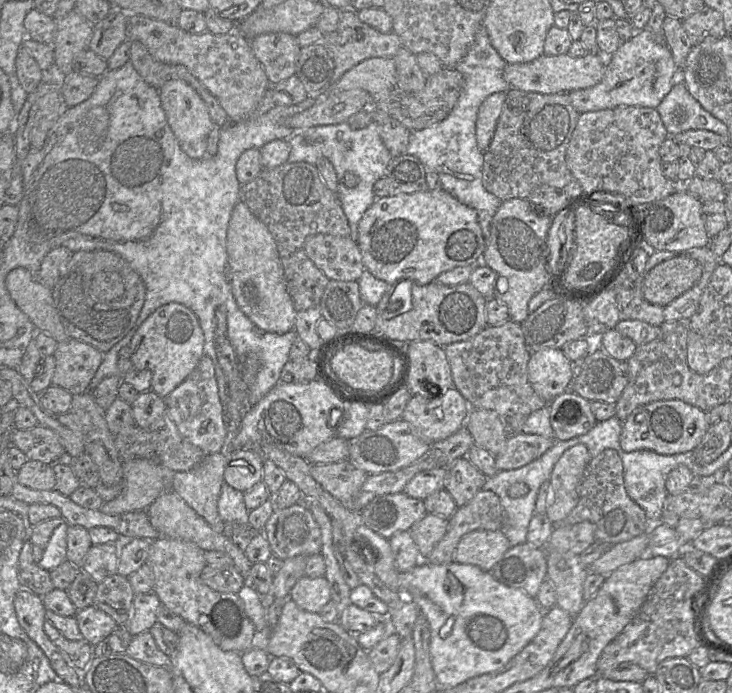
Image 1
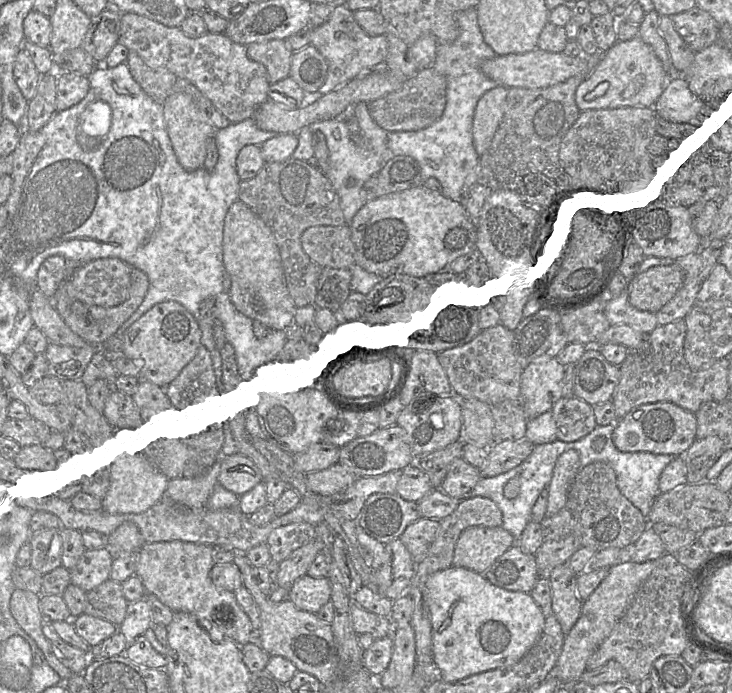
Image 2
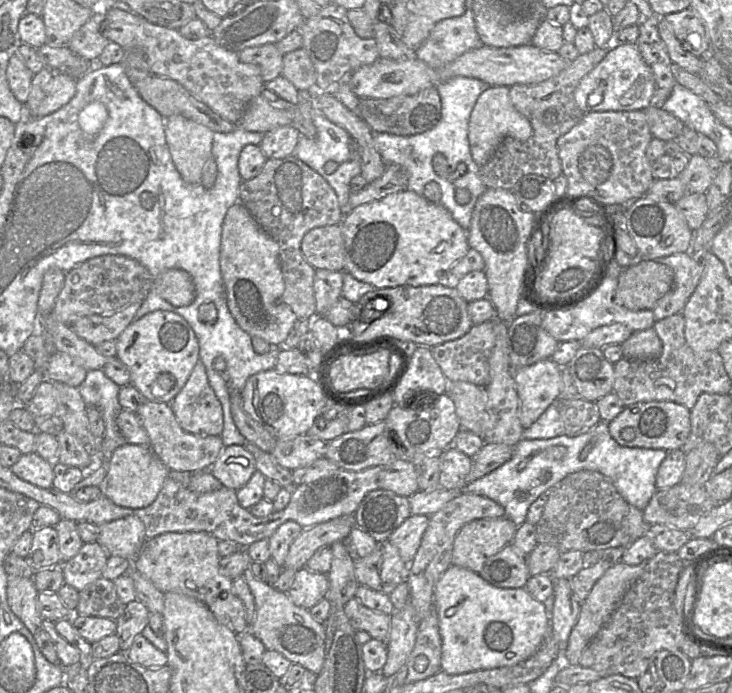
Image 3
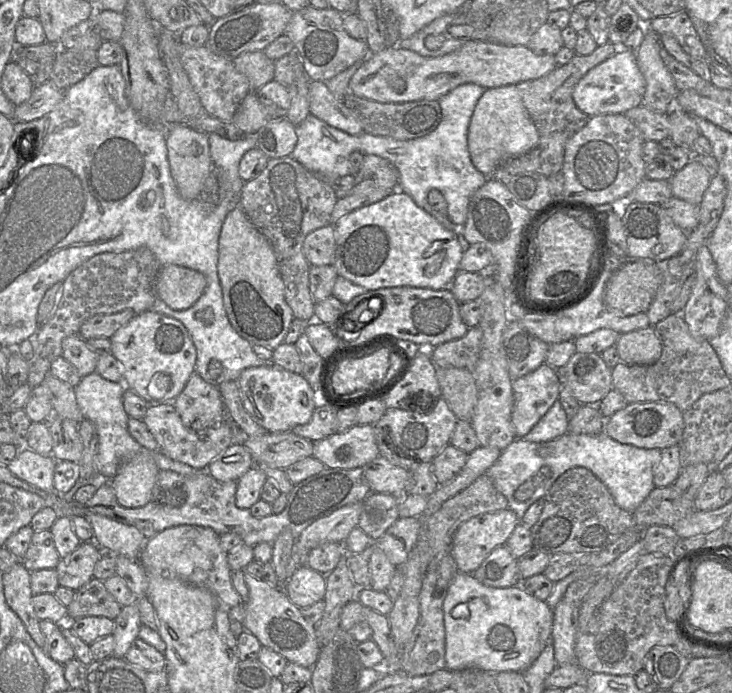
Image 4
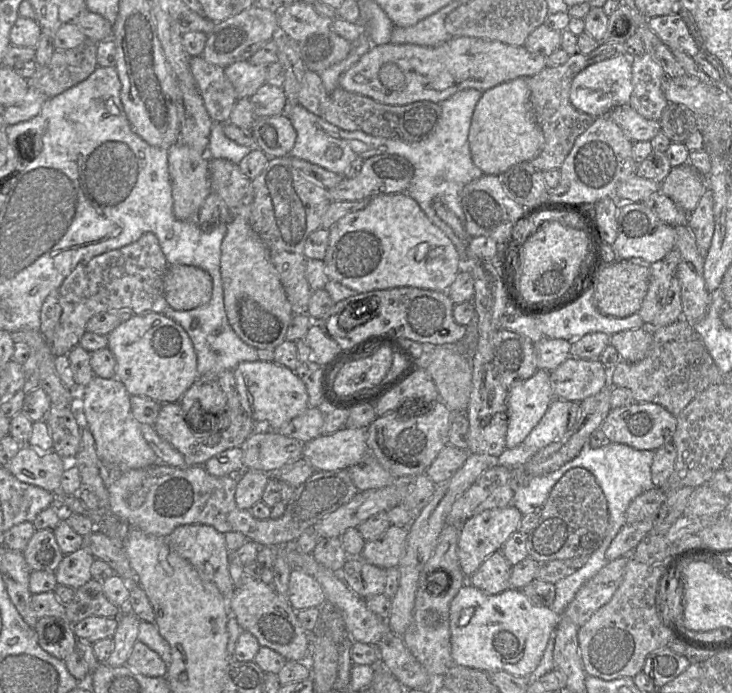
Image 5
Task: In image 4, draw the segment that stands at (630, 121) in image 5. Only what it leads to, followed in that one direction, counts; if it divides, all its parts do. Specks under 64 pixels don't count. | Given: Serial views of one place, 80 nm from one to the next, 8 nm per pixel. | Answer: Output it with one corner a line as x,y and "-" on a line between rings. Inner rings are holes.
638,106
627,110
624,115
638,128
645,141
659,142
669,137
669,121
667,114
660,114

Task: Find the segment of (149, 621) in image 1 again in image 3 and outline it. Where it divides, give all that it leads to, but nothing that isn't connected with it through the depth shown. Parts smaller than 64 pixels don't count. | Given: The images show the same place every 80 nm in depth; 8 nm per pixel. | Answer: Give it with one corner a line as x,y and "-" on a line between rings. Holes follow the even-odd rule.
138,600
125,606
123,613
115,620
120,652
127,653
135,638
148,625
149,614
149,610

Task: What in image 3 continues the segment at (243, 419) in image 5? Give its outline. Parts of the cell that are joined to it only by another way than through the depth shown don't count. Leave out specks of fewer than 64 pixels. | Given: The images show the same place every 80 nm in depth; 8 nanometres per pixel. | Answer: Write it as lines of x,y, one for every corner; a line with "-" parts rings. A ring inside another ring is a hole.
145,401
136,414
149,437
148,447
169,470
180,472
208,470
224,448
220,435
199,436
184,431
176,421
170,404

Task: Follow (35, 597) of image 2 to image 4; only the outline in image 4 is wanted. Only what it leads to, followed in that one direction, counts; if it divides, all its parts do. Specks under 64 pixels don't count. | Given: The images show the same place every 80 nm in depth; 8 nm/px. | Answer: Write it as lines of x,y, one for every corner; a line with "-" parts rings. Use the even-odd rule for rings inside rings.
22,561
3,573
3,587
7,604
23,622
34,642
45,651
45,637
33,605
31,572
25,568

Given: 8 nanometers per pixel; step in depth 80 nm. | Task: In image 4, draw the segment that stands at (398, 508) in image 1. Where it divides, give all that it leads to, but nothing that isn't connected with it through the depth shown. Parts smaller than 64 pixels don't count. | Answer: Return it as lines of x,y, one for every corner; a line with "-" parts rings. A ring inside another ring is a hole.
371,492
362,502
358,526
372,541
382,537
398,519
400,496

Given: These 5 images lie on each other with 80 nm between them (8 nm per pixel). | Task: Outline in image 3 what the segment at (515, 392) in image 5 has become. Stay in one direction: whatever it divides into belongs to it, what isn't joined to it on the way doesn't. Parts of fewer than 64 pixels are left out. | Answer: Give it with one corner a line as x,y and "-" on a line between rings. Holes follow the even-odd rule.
551,358
514,370
519,418
524,429
555,403
562,390
562,368

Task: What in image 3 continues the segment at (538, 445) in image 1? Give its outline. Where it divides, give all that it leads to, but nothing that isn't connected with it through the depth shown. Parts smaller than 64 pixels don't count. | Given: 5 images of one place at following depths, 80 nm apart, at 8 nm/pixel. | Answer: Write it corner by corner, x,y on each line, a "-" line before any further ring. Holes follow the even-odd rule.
484,443
480,451
472,458
472,467
466,477
466,483
470,483
508,461
513,452
513,446
502,443

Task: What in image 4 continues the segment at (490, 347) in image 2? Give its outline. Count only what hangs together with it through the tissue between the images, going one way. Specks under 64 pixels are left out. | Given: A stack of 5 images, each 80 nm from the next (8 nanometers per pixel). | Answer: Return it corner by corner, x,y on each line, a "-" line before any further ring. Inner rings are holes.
479,325
468,327
463,337
435,346
431,352
431,359
436,367
464,368
474,375
482,337
483,332

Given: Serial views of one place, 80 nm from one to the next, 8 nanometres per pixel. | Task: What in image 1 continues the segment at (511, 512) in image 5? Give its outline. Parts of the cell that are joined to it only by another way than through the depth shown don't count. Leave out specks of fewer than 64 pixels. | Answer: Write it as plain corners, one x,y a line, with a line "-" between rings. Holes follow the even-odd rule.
501,529
475,530
460,539
453,561
490,571
510,547
510,542

